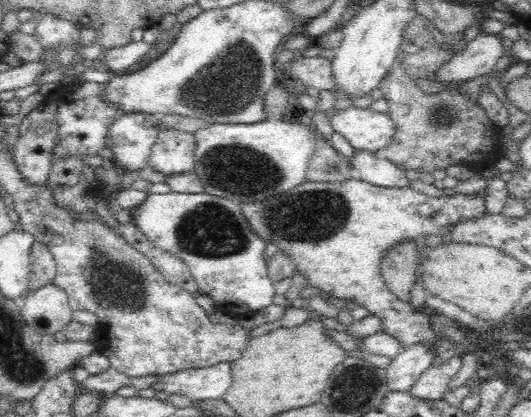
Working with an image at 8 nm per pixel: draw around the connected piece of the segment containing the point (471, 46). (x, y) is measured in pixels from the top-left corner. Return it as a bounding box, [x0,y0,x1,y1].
[437,32,508,81]

